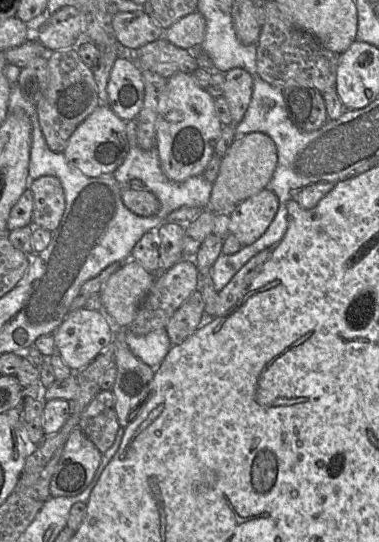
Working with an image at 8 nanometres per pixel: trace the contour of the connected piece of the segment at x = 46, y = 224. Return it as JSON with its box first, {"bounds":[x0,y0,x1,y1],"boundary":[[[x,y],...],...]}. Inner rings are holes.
{"bounds":[30,176,66,231],"boundary":[[[41,176],[30,181],[33,194],[33,227],[54,231],[64,214],[66,200],[60,180],[55,176]]]}

